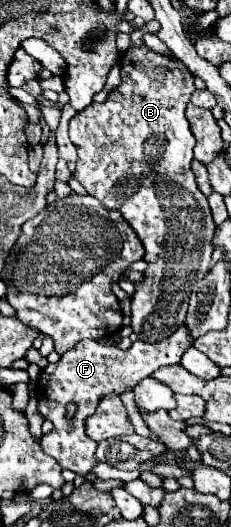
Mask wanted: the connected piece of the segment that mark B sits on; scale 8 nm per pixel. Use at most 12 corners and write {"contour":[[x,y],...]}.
{"contour":[[145,42],[69,122],[73,176],[145,246],[131,328],[183,326],[215,224],[195,76]]}

